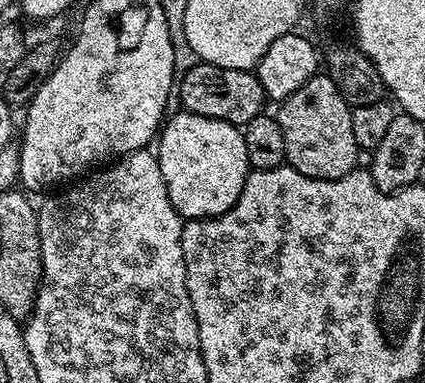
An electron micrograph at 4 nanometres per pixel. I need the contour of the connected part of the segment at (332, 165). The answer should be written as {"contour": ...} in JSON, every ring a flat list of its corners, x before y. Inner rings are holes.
{"contour":[[316,74,301,86,288,100,278,105,277,119,281,126,281,134,285,134,286,163,295,168,301,174,318,180,340,180,345,174,356,171,361,155,359,143,353,138,353,122,351,121,351,108,347,100,337,90,337,86,331,81,330,75]]}

